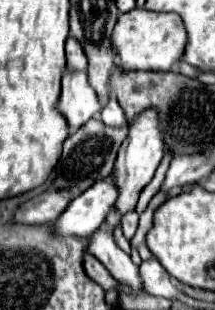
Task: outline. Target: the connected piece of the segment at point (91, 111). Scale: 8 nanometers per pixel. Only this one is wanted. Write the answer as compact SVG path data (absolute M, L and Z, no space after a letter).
M65 67L59 111L65 115L71 131L77 131L85 121L101 111L97 93L87 81L87 71L71 71Z

